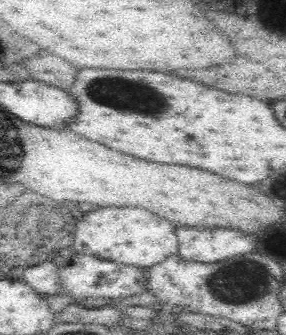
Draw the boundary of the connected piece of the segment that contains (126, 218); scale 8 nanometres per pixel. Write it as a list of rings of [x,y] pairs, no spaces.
[[[98,208],[84,214],[75,227],[74,252],[126,266],[149,268],[176,255],[176,250],[178,240],[174,236],[174,226],[168,220],[140,208]]]

